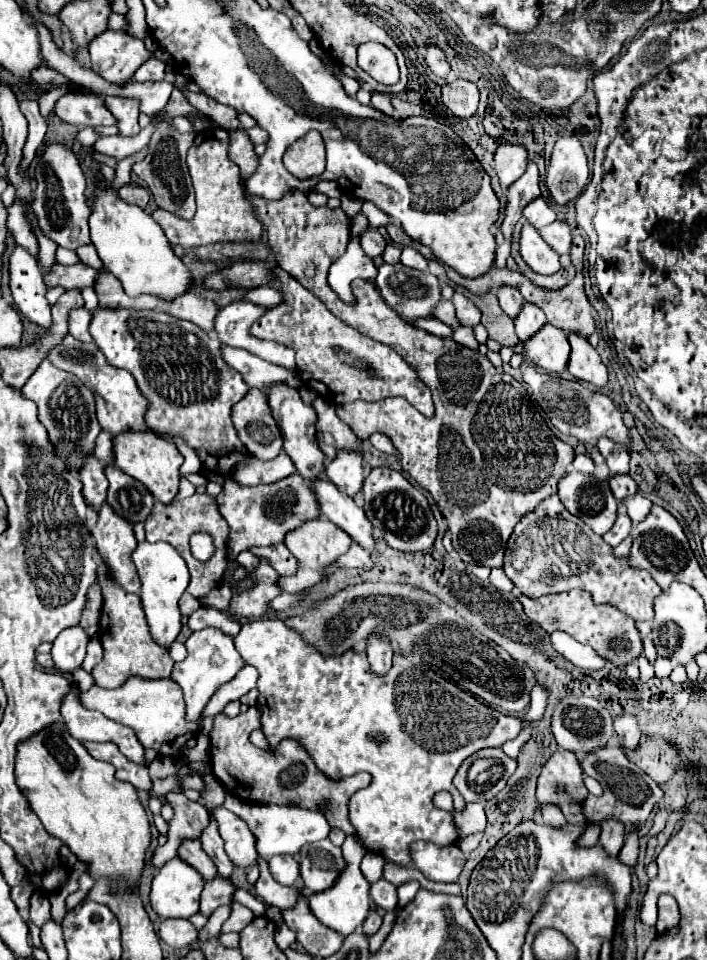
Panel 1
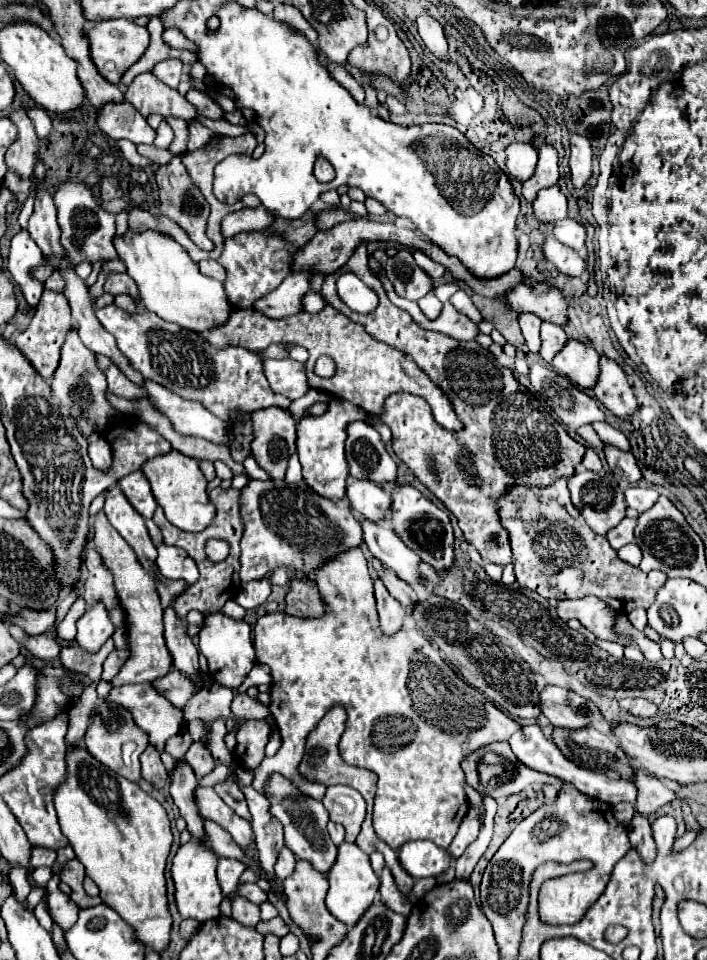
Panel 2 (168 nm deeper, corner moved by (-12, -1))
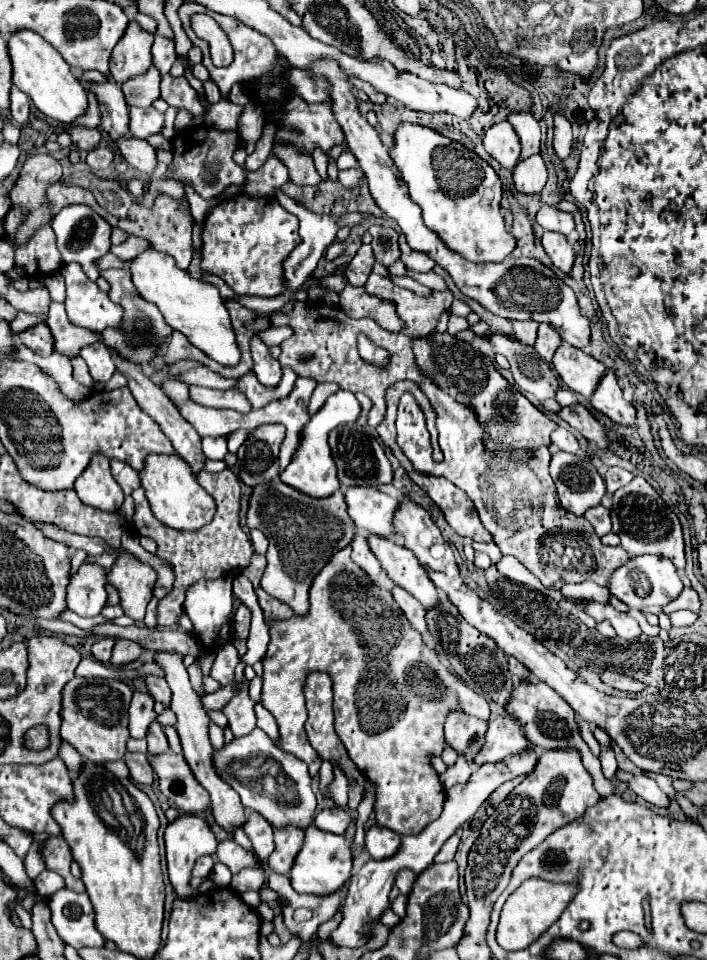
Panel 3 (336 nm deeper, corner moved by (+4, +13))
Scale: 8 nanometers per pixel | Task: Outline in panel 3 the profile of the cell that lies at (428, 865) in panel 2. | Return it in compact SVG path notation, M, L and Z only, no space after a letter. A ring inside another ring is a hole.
M376 823L366 832L366 850L374 860L384 860L400 850L402 836L390 828L382 828Z

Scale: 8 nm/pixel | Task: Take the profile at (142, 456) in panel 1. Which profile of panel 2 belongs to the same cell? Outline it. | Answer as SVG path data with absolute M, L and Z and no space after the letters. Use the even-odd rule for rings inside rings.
M172 450L164 456L156 456L156 458L148 460L144 464L142 472L148 478L148 482L152 486L152 494L156 498L158 506L162 506L164 516L176 528L180 528L184 532L202 532L214 520L216 508L208 498L208 488L206 488L208 480L204 478L202 470L198 468L198 462L194 458L188 458L188 456L180 454L178 450Z

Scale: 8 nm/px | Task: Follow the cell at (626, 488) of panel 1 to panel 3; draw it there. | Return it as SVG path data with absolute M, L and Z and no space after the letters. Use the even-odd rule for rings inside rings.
M576 404L572 408L562 408L560 418L566 420L572 428L576 428L586 440L596 444L596 448L608 450L610 438L608 438L606 428L582 404Z

